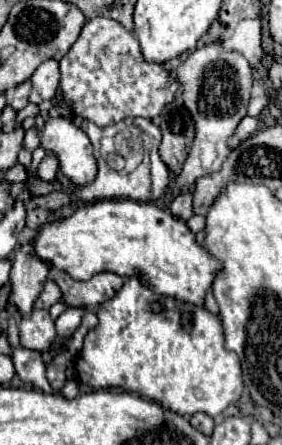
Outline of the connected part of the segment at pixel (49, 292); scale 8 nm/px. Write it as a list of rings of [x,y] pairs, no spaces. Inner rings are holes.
[[[47,280],[45,282],[45,288],[43,292],[39,294],[37,302],[35,302],[35,308],[51,308],[55,302],[61,300],[61,292],[59,292],[59,286],[53,282],[53,280]]]

